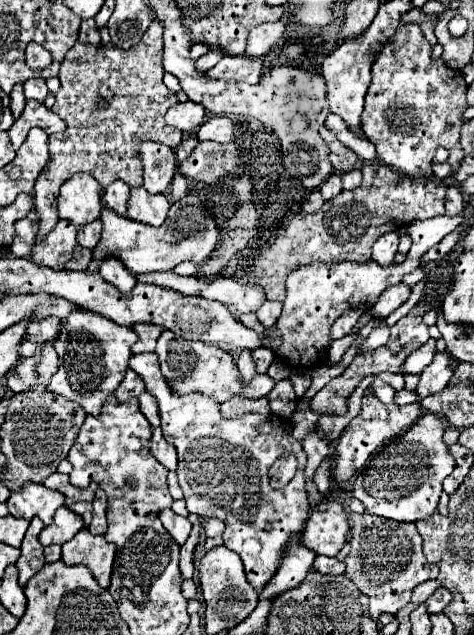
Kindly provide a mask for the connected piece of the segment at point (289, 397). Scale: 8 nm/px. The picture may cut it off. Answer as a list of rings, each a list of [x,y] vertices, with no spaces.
[[[280,380],[280,382],[276,382],[276,386],[274,386],[272,392],[268,394],[268,400],[270,400],[270,410],[272,410],[272,414],[278,414],[278,416],[282,416],[282,418],[288,418],[288,416],[294,412],[296,402],[298,402],[298,398],[296,398],[296,394],[294,394],[294,390],[292,390],[290,380]]]

